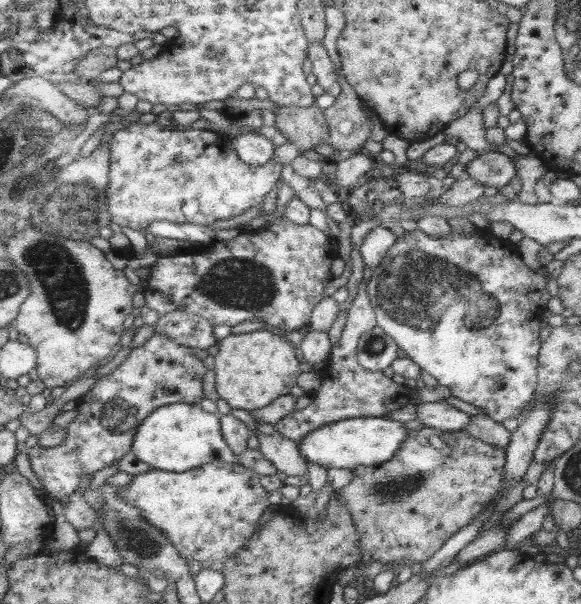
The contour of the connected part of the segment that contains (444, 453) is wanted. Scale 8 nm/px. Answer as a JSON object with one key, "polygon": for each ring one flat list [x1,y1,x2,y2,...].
{"polygon":[[430,427,419,428,419,430,406,430,405,439,399,444,398,452,390,460,383,461,379,465,357,465,351,467,351,477,349,484,341,487,338,494,334,496,335,499,341,499,346,506,346,510,350,513,356,527,359,547,362,550,361,564,371,564,371,562,381,562,384,566,386,563,394,560,403,560,403,558,412,560,412,562,425,562,427,558,431,557,435,550,439,550,443,546,443,542,457,532,459,528,467,526,475,516,483,513,488,505,498,496,502,490,501,480,503,480,503,464,505,462,505,451,503,447,497,445,489,445,484,441,472,438,464,430,457,431,439,431]]}

